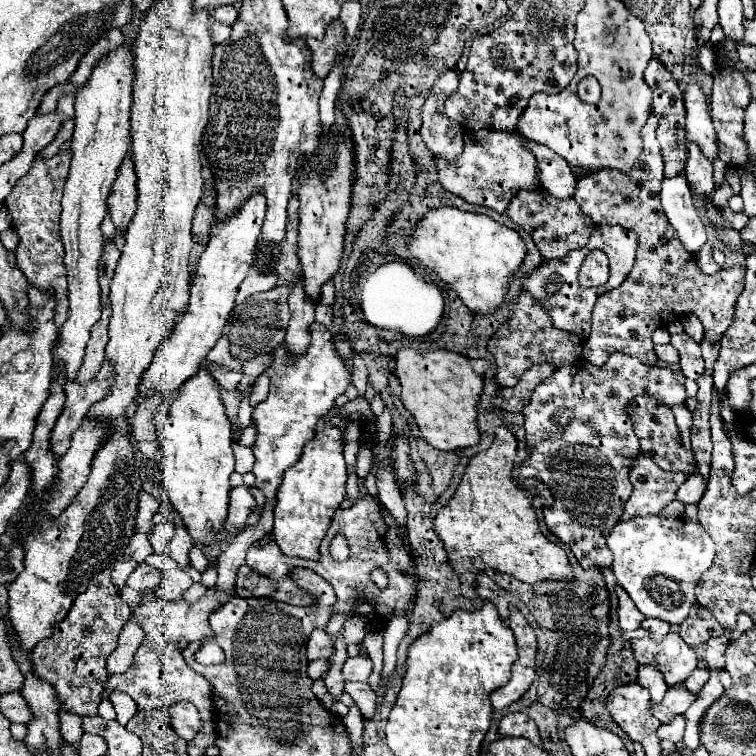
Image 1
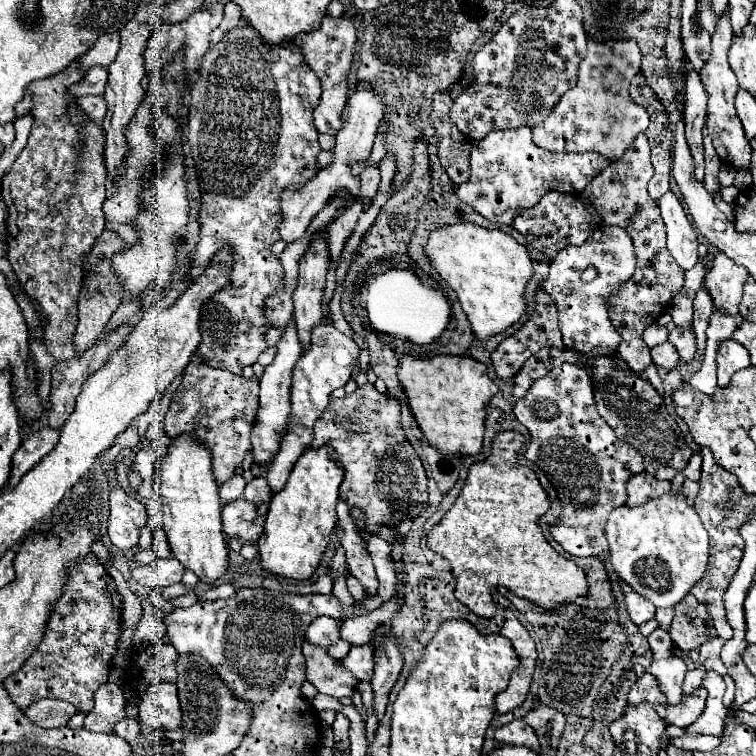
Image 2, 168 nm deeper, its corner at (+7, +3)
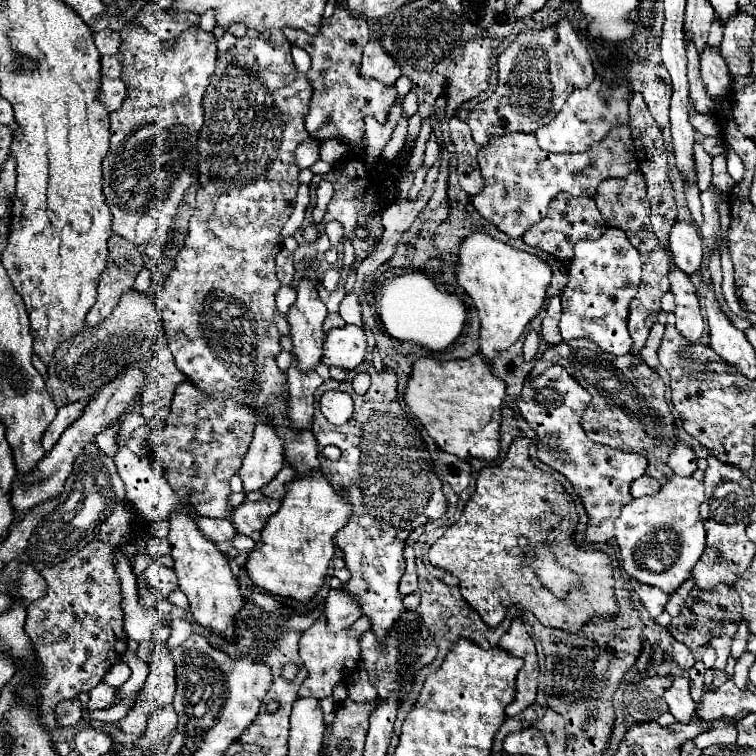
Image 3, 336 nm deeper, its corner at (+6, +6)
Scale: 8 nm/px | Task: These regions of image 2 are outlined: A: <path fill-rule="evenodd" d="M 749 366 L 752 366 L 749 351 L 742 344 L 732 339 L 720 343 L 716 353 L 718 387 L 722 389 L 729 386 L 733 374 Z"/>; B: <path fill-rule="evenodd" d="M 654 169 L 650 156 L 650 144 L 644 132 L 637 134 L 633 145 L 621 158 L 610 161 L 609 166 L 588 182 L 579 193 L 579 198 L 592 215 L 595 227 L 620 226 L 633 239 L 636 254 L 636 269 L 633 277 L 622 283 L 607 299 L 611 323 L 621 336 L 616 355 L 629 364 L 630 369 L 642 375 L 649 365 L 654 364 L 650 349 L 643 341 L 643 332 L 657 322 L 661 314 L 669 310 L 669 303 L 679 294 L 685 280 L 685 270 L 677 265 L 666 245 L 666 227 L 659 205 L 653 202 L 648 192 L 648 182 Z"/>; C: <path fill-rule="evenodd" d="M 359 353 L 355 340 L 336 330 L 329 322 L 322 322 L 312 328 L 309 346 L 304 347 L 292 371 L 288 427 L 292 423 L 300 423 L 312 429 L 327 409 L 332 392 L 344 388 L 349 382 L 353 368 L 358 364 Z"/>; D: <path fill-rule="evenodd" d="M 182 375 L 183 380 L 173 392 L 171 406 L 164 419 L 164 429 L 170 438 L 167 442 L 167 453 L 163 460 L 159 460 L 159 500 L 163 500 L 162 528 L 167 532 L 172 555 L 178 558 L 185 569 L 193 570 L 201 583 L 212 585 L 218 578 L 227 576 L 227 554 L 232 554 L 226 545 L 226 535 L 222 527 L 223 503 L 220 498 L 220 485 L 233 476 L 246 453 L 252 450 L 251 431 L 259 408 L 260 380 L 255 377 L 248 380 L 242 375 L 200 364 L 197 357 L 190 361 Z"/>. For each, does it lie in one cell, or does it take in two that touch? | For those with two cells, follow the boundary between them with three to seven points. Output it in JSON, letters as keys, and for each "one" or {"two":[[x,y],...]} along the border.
{"A":"one","B":"one","C":"one","D":{"two":[[170,437],[180,431],[194,428],[196,435],[212,451],[213,479],[219,485]]}}

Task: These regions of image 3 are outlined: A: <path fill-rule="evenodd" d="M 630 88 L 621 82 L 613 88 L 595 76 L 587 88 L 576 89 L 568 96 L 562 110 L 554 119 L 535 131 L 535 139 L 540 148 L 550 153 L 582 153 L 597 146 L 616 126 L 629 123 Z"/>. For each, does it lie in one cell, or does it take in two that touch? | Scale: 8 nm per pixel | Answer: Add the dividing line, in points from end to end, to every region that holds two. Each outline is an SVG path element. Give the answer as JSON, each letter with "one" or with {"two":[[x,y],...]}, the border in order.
{"A":"one"}

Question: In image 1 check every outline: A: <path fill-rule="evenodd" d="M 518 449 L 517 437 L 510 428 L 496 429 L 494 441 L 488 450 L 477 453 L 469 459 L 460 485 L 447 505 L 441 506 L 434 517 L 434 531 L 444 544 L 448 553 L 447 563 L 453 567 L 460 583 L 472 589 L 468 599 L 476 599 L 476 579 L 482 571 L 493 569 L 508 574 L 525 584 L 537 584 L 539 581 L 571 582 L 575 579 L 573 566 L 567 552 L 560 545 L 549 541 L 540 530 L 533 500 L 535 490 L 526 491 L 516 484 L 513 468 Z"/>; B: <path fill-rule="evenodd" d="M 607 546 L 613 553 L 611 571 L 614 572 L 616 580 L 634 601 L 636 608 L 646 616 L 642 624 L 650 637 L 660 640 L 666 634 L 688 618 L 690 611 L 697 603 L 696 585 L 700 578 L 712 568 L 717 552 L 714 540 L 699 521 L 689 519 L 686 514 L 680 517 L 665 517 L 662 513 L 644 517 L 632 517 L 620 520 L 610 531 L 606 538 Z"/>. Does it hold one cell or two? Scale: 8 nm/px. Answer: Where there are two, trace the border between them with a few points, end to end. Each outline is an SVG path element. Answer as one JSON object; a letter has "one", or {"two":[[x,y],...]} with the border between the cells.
{"A":"one","B":{"two":[[647,618],[661,618],[672,627]]}}

